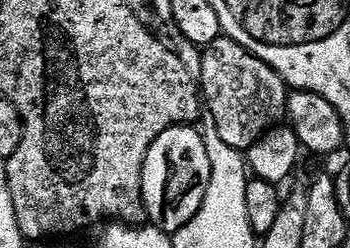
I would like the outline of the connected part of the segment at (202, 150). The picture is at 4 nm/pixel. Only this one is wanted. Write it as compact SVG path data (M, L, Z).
M193 126L163 130L163 134L155 138L151 150L147 150L139 185L148 223L160 232L178 232L195 218L199 206L203 206L210 182L211 158L207 158L204 135Z

